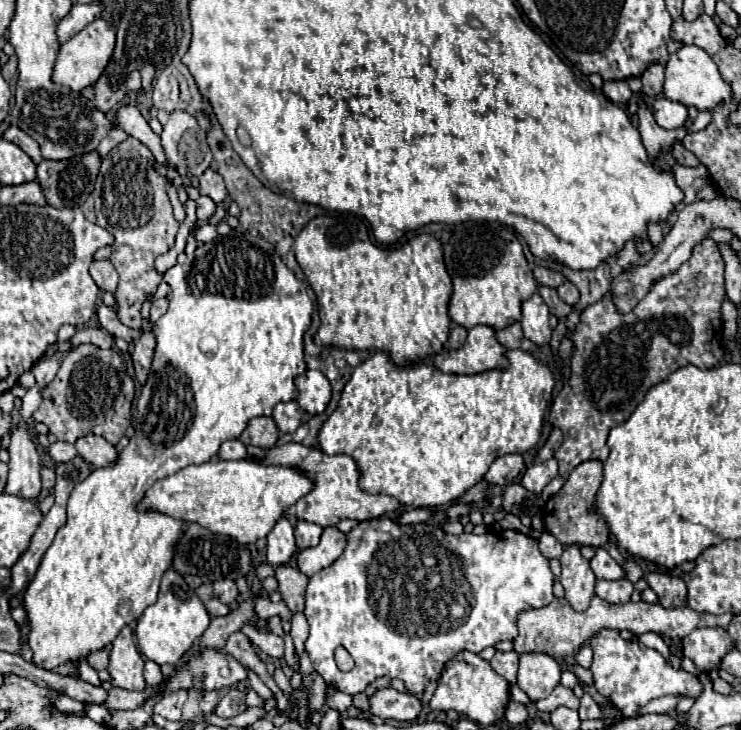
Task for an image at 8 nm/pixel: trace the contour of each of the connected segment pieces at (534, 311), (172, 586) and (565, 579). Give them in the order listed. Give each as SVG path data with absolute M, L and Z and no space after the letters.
M533 293L527 301L521 305L523 317L521 327L529 341L535 345L545 345L551 339L551 327L549 327L549 307L543 303L539 293Z
M169 569L163 575L157 603L149 605L143 611L143 615L137 621L137 629L135 629L135 637L137 637L141 655L155 661L161 667L177 665L179 659L183 657L183 653L195 641L199 641L199 637L205 633L207 625L211 623L211 617L209 617L205 605L201 603L201 599L195 595L193 589L181 587L181 581L183 581L183 577L179 573L175 573L173 569Z
M577 545L565 547L561 555L561 585L565 589L565 599L575 611L585 611L595 595L595 575L589 561L581 555Z

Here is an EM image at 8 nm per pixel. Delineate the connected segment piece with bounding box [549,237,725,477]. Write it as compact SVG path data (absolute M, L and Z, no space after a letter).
M703 239L693 247L689 261L685 261L675 273L657 279L649 293L637 303L631 313L619 313L611 301L611 293L603 295L597 303L589 305L581 313L581 323L573 333L573 355L571 355L571 379L563 385L557 399L551 405L549 421L563 431L563 445L555 451L559 461L559 473L569 475L579 463L597 459L607 461L609 447L607 435L611 427L623 423L631 409L643 399L643 393L667 379L675 369L685 365L695 365L699 369L709 369L723 359L723 321L721 321L721 301L725 295L723 283L723 259L719 249L715 249L713 239Z

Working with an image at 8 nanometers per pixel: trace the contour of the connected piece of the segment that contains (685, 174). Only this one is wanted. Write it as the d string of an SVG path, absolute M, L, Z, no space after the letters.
M677 165L673 175L675 175L677 187L685 193L685 203L693 203L695 193L709 183L709 173L707 173L705 165L697 165L697 167Z

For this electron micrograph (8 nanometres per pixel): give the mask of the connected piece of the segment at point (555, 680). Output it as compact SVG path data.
M523 653L519 655L519 679L517 685L531 697L539 701L549 697L559 685L561 665L547 653Z

